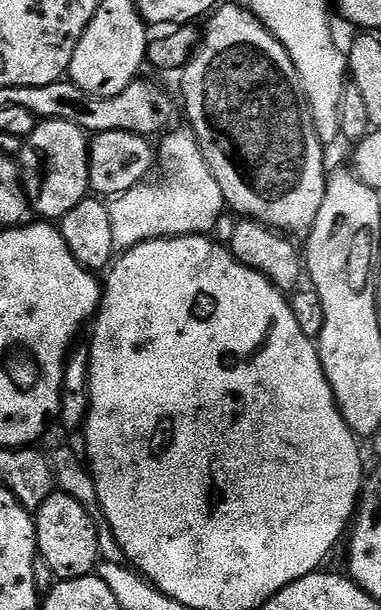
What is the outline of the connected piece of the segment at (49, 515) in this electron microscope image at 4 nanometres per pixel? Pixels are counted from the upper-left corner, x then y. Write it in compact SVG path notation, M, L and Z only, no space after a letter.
M54 492L46 504L34 514L36 520L36 548L39 557L56 573L57 579L74 580L89 577L101 561L98 524L74 500L72 494Z

